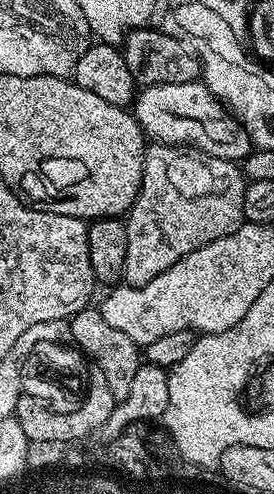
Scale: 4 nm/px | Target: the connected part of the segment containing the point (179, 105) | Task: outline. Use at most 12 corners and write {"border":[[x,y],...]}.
{"border":[[202,80],[143,86],[147,139],[241,163],[249,132]]}

